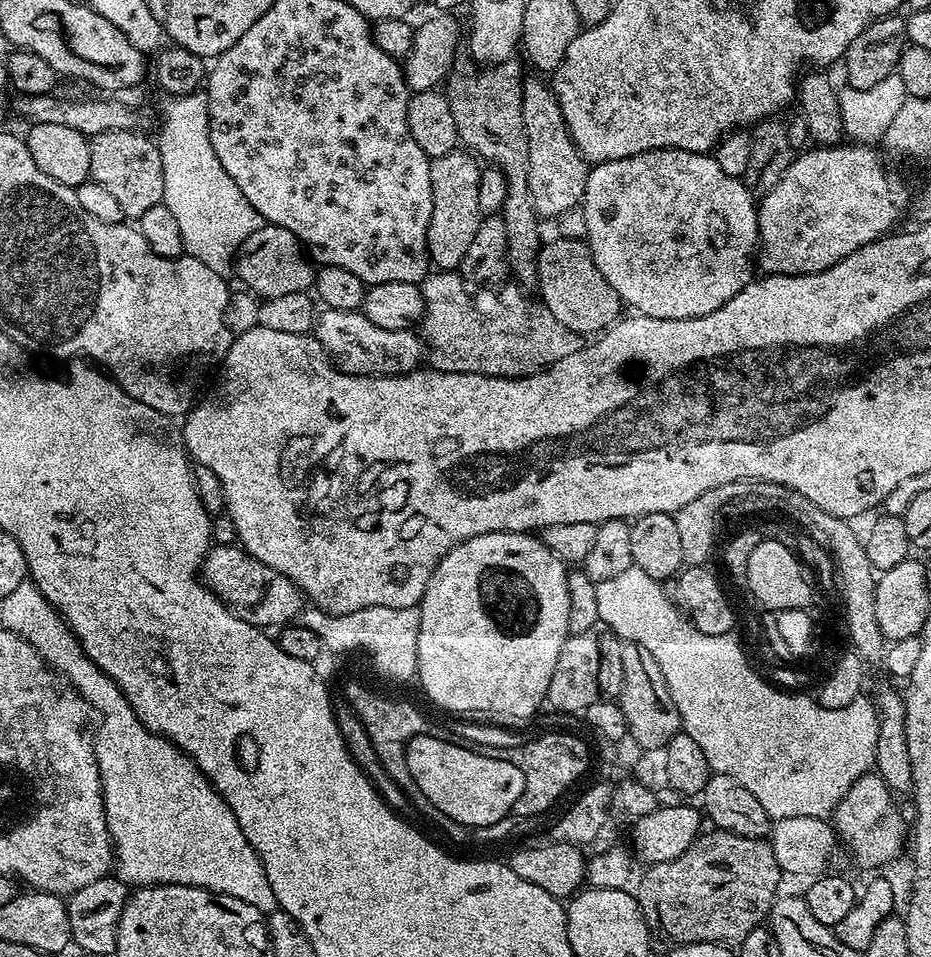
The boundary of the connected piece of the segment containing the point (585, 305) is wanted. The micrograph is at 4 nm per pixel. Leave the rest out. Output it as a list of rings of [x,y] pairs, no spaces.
[[[552,238],[549,244],[548,241],[541,243],[540,253],[536,259],[535,287],[540,288],[539,299],[550,310],[550,314],[554,314],[554,318],[558,318],[558,322],[562,322],[562,326],[566,326],[575,332],[581,334],[596,332],[592,334],[600,334],[621,319],[622,301],[620,296],[614,290],[614,286],[610,286],[610,282],[606,282],[606,278],[602,278],[602,270],[598,270],[592,252],[588,249],[584,240]]]

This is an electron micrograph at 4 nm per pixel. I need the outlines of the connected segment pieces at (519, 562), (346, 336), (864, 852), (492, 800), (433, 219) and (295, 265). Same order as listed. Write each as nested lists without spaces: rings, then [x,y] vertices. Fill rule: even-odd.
[[[487,532],[486,534],[478,534],[469,540],[463,540],[458,546],[454,546],[442,558],[442,562],[438,562],[438,566],[434,570],[434,574],[430,578],[430,582],[424,591],[424,597],[420,599],[418,605],[420,609],[420,625],[418,626],[418,666],[416,674],[418,684],[424,687],[424,692],[437,704],[440,708],[445,708],[448,712],[481,712],[483,719],[488,722],[495,722],[497,725],[503,726],[520,726],[523,720],[528,720],[541,707],[545,707],[548,698],[548,687],[550,686],[550,678],[554,678],[554,665],[558,663],[558,654],[562,654],[562,642],[568,637],[568,619],[570,618],[570,594],[568,593],[568,573],[563,560],[558,559],[549,548],[544,545],[543,539],[539,535],[532,532]]]
[[[324,308],[316,317],[314,335],[329,357],[338,361],[339,367],[343,371],[357,376],[394,376],[405,372],[414,372],[421,367],[426,356],[424,342],[415,331],[407,328],[402,330],[382,330],[382,326],[374,326],[374,322],[370,322],[370,318],[366,318],[363,311],[360,310],[351,312],[350,310]]]
[[[865,774],[850,786],[850,790],[841,798],[834,809],[834,829],[839,843],[848,847],[848,852],[864,868],[880,868],[888,864],[904,848],[904,818],[896,810],[893,792],[880,775]]]
[[[416,736],[408,742],[405,760],[418,790],[437,808],[443,819],[452,819],[468,828],[490,826],[516,807],[522,794],[522,770],[514,762],[486,758],[463,743],[451,744],[439,736]]]
[[[467,150],[442,154],[430,163],[432,209],[430,210],[430,226],[426,230],[426,242],[428,243],[428,259],[437,269],[459,269],[470,247],[470,242],[478,231],[482,219],[478,206],[481,171],[477,157]]]
[[[265,223],[240,244],[234,272],[260,298],[308,292],[314,284],[314,264],[304,245],[294,234],[290,234],[290,230],[279,228],[277,224]]]

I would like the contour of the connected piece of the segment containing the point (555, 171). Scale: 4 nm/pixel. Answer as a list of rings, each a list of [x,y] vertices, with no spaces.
[[[525,79],[522,90],[522,122],[526,122],[526,142],[530,142],[530,198],[536,207],[536,214],[541,218],[559,218],[566,213],[581,207],[590,165],[572,140],[570,130],[566,126],[566,118],[562,118],[562,110],[558,106],[556,96],[551,87],[540,80]]]

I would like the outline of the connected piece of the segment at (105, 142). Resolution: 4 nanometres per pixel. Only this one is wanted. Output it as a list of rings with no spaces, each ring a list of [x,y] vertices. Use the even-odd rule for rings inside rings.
[[[123,128],[106,130],[90,140],[91,179],[106,186],[106,190],[122,206],[125,217],[139,218],[150,206],[161,203],[164,198],[164,175],[162,158],[157,141],[140,130]]]

